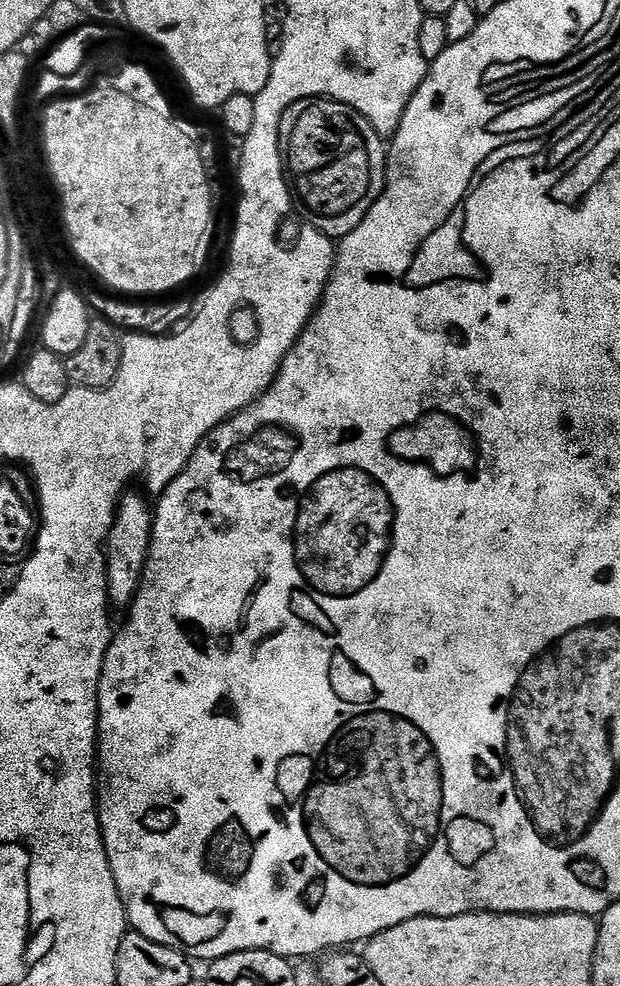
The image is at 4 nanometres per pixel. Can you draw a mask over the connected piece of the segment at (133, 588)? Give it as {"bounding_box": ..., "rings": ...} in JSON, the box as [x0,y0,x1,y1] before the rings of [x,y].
{"bounding_box":[104,490,154,609],"rings":[[[129,490],[120,497],[120,505],[116,508],[116,517],[112,523],[112,529],[108,535],[108,542],[104,550],[104,561],[108,571],[108,595],[107,599],[116,608],[127,609],[136,592],[146,570],[148,551],[152,545],[152,522],[154,508],[149,497],[143,491]]]}

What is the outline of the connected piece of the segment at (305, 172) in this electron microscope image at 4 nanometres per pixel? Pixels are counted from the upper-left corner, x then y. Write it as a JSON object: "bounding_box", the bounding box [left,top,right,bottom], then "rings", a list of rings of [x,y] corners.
{"bounding_box":[280,98,389,238],"rings":[[[317,98],[294,102],[294,106],[290,106],[282,118],[280,154],[284,158],[295,199],[308,215],[307,223],[333,238],[350,235],[360,225],[362,218],[366,218],[388,183],[389,149],[385,137],[376,133],[365,116],[354,111],[349,104],[340,104],[336,100]]]}

